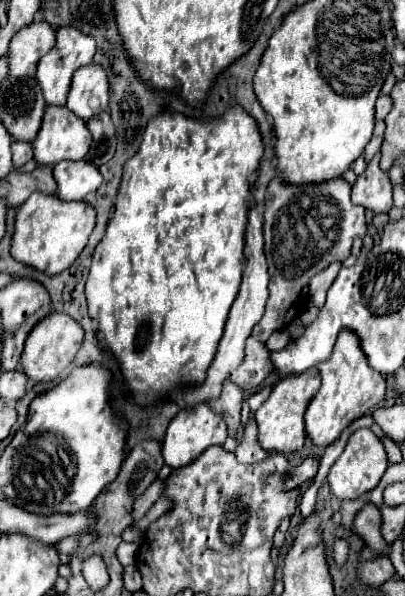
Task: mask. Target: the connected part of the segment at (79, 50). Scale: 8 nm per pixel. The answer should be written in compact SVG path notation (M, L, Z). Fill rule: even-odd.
M59 27L57 29L57 43L53 45L53 49L47 55L41 57L39 71L37 71L37 81L39 81L39 85L43 85L43 95L49 105L63 105L67 101L71 77L73 77L75 69L81 65L89 65L93 61L93 55L95 55L93 37L81 33L75 27Z

